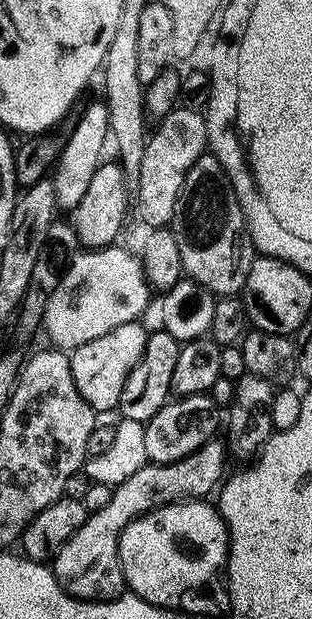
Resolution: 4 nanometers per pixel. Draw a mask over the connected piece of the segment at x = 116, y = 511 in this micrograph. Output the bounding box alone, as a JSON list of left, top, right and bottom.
[53,439,228,601]

